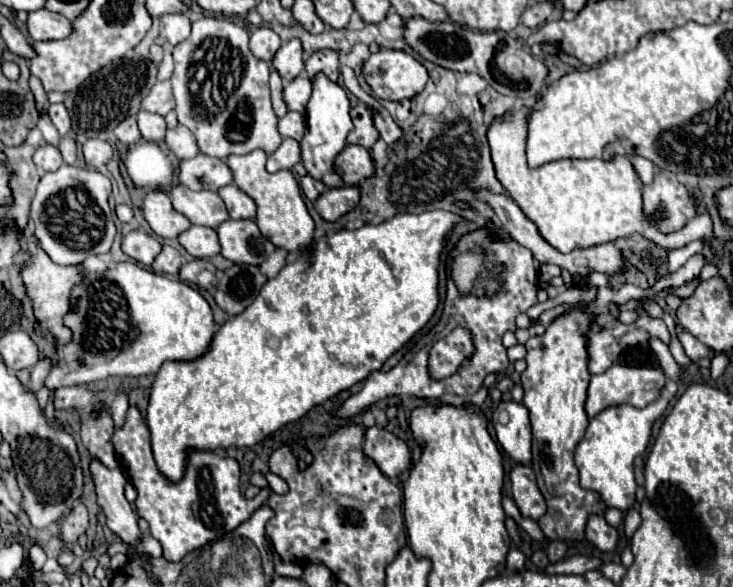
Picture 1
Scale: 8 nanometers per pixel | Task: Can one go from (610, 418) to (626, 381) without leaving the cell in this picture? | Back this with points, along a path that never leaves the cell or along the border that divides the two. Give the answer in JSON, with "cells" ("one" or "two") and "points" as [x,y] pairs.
{"cells":"two","points":[[590,420],[601,411],[607,409],[607,407],[624,404],[638,408],[646,407],[649,403],[659,398],[659,393],[665,386],[666,380]]}

